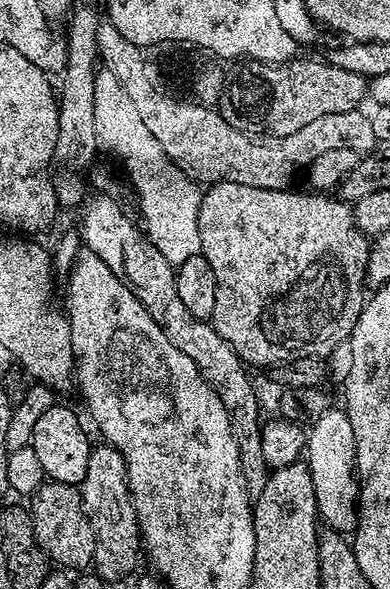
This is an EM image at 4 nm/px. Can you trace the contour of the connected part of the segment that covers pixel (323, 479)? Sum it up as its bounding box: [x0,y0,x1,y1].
[305,407,359,535]

